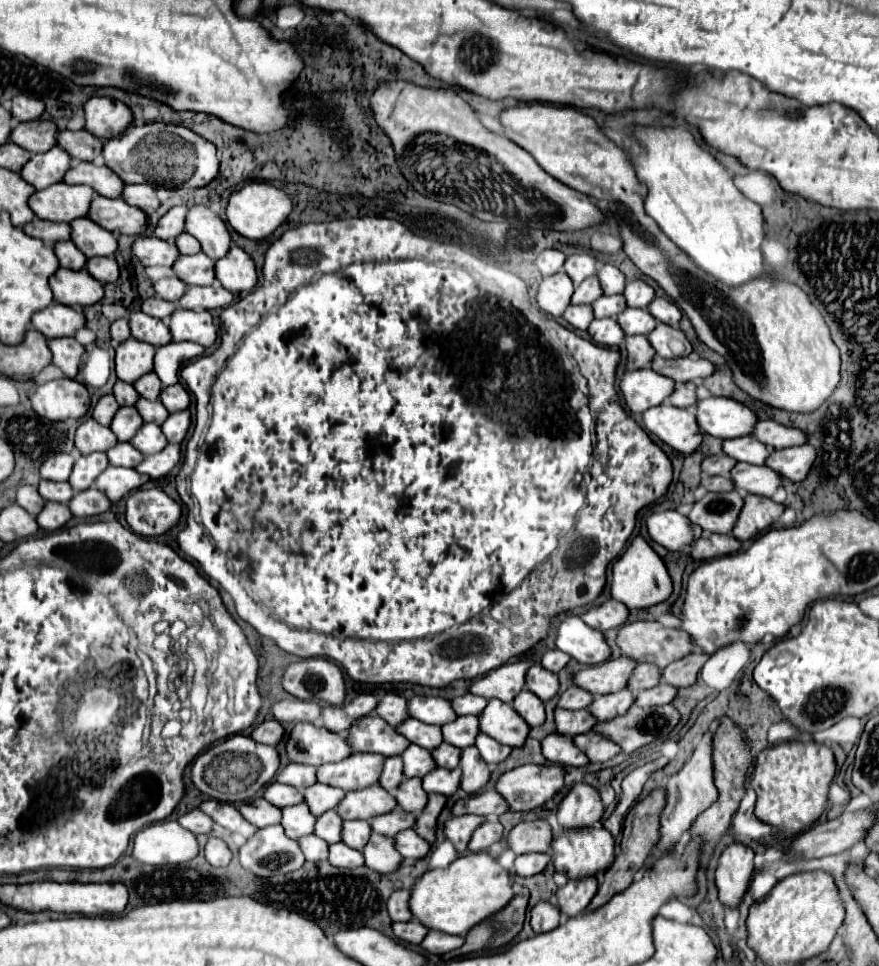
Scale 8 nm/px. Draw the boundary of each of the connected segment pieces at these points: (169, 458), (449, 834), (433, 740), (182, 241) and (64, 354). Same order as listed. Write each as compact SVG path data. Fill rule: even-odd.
M168 443L162 451L146 455L142 459L142 463L136 467L136 471L146 473L152 479L158 479L158 477L164 477L166 473L170 473L178 461L180 461L180 445Z
M464 815L464 817L452 817L444 823L444 837L458 849L458 853L468 851L468 841L474 829L484 823L484 817L478 815Z
M412 717L404 719L396 727L396 731L400 735L404 735L410 743L416 743L416 745L428 749L428 751L442 743L442 733L440 733L440 727L438 725L424 725L422 721L416 721Z
M180 233L174 243L176 243L176 247L180 249L182 255L194 255L194 253L200 251L200 243L192 235L188 235L188 233Z
M60 337L60 339L50 339L48 347L52 351L52 363L62 369L62 373L70 379L76 377L80 357L84 353L84 347L74 339L74 337Z

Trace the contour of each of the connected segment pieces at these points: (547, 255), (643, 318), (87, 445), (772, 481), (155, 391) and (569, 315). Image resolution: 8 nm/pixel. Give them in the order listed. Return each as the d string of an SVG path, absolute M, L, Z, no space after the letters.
M548 249L548 251L542 251L534 263L536 263L538 271L546 277L546 275L554 275L556 271L560 271L564 265L564 259L566 259L564 253L560 253L556 249Z
M626 307L618 315L618 323L626 335L646 335L656 327L656 319L646 309Z
M92 417L86 419L78 431L76 431L76 439L74 445L82 455L88 455L92 451L108 451L108 447L116 445L118 439L112 433L110 427L100 425L98 421L94 421Z
M736 463L736 469L730 471L730 479L736 489L744 489L762 497L772 497L780 487L780 475L764 465Z
M146 373L146 375L142 375L136 383L134 383L134 387L136 387L136 391L140 393L140 397L144 397L144 399L158 399L158 395L160 395L160 379L156 377L156 373Z
M570 305L570 307L564 311L564 319L566 319L574 329L586 331L588 325L590 325L590 321L594 319L592 307L590 307L590 305Z

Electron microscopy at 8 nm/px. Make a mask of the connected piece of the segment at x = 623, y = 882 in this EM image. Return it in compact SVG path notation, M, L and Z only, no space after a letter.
M656 789L652 791L646 799L642 799L638 805L634 805L630 809L630 813L624 819L624 829L622 829L622 841L620 841L620 851L616 853L614 863L604 871L604 875L600 877L600 885L598 885L598 893L594 895L594 899L590 901L590 905L586 907L586 911L596 911L602 905L606 905L614 895L622 893L624 889L628 889L632 885L632 881L636 879L636 871L640 871L646 865L646 859L650 857L652 849L656 847L656 837L658 837L658 815L660 809L664 807L664 789Z

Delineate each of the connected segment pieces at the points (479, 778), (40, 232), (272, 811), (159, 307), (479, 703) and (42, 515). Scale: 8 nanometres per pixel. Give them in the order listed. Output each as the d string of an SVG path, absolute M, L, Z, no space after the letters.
M472 745L472 747L466 747L462 749L462 757L460 757L460 769L462 769L462 781L460 781L460 787L468 793L468 795L474 795L478 793L490 779L490 769L488 765L482 761L478 749Z
M34 217L30 223L26 223L22 227L22 231L30 237L40 239L42 243L46 243L48 247L52 247L56 241L62 239L70 239L68 237L68 223L56 223L56 221L44 221Z
M254 797L246 803L242 803L240 813L248 823L252 823L256 827L268 827L268 825L280 823L280 809L270 805L264 797Z
M150 297L142 303L142 311L152 315L152 317L158 317L158 319L168 319L174 311L174 303L168 303L164 299L158 299L158 297Z
M466 693L466 695L454 697L450 703L458 715L476 715L476 713L480 713L480 709L484 709L484 701L486 701L484 697Z
M48 501L42 507L42 511L36 515L36 523L46 531L56 531L56 529L64 527L70 521L70 517L72 517L72 513L64 503Z

